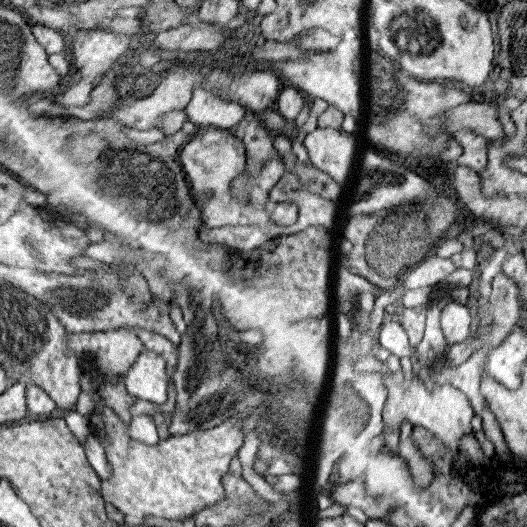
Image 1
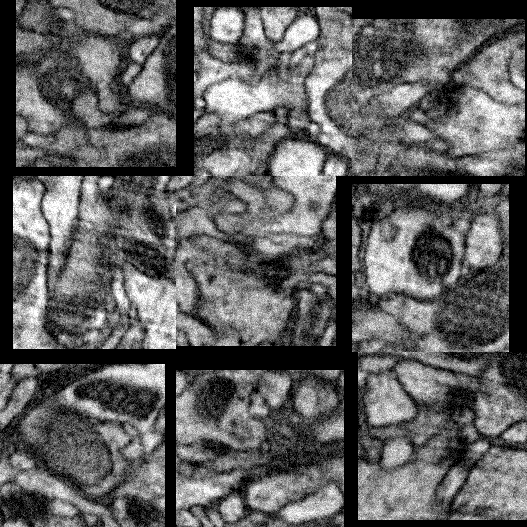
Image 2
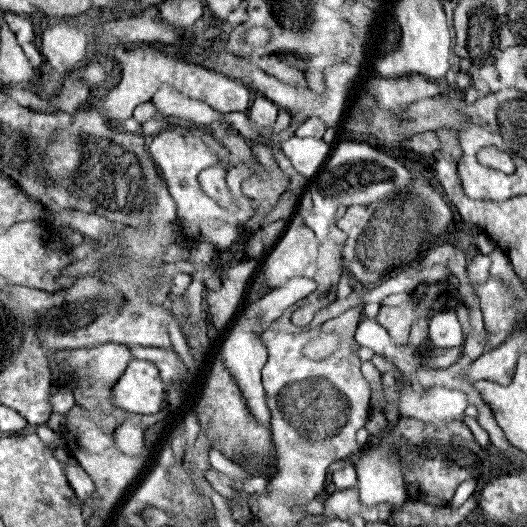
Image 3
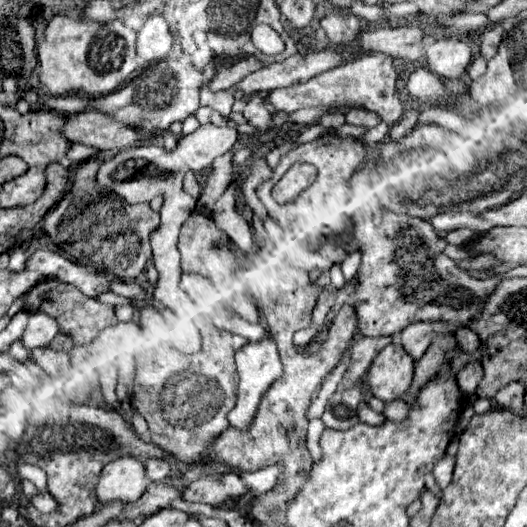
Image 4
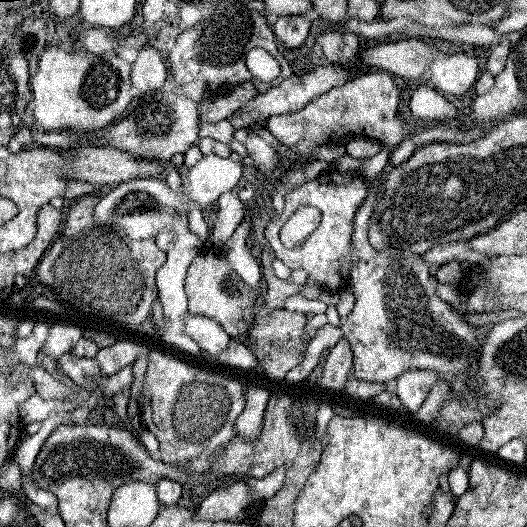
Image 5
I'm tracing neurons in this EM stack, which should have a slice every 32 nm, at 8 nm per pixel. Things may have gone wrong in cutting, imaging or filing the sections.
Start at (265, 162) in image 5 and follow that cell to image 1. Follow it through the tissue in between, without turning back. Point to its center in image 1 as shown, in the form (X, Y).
(289, 101)

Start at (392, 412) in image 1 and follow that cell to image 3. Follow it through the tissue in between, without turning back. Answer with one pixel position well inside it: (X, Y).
(437, 404)

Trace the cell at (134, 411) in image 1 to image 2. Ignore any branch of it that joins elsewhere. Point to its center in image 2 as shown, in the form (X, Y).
(385, 433)

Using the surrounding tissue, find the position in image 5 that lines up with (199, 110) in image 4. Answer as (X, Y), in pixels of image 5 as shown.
(201, 140)

